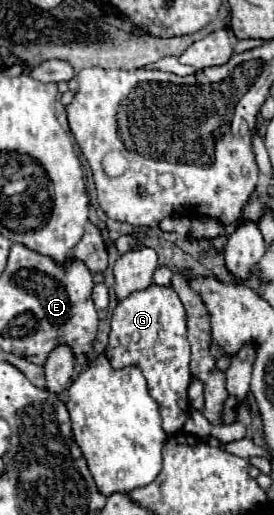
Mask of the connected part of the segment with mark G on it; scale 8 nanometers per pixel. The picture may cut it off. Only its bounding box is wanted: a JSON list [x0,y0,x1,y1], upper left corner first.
[106,285,192,433]

